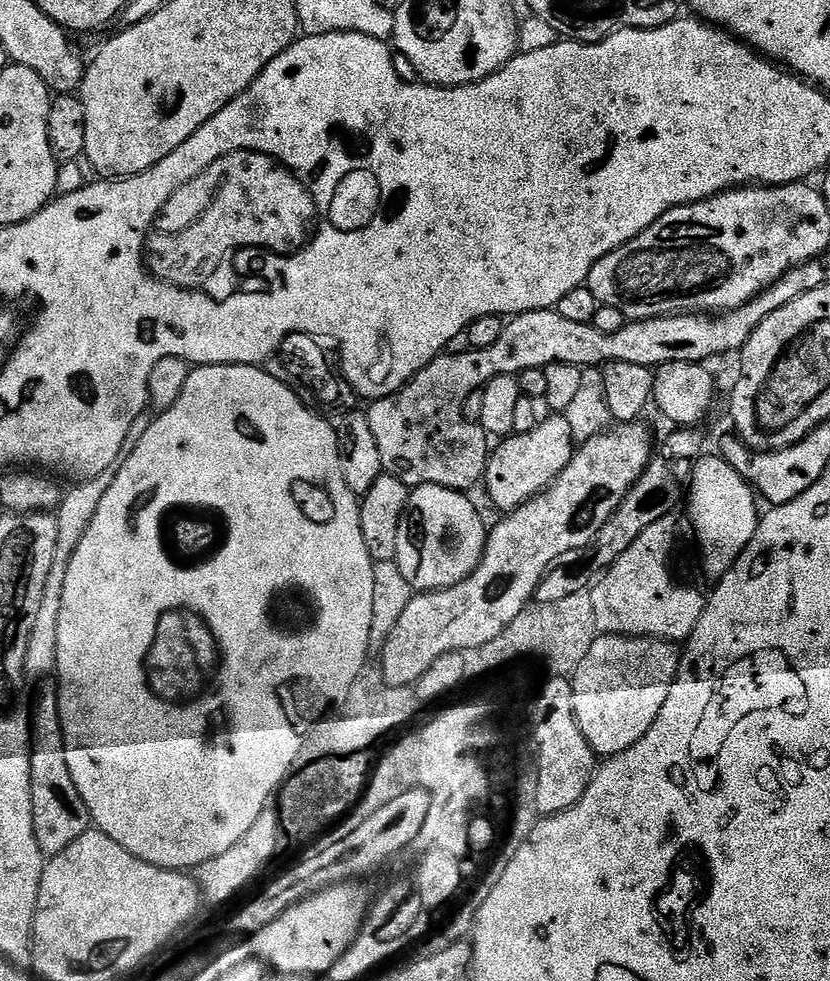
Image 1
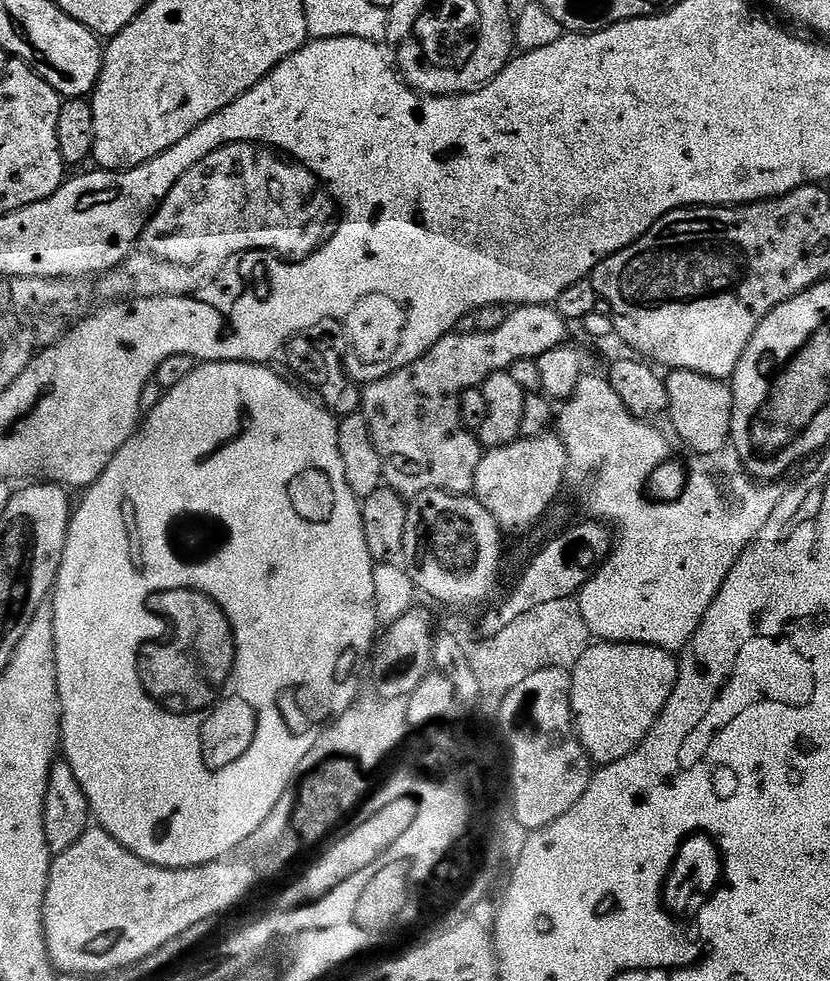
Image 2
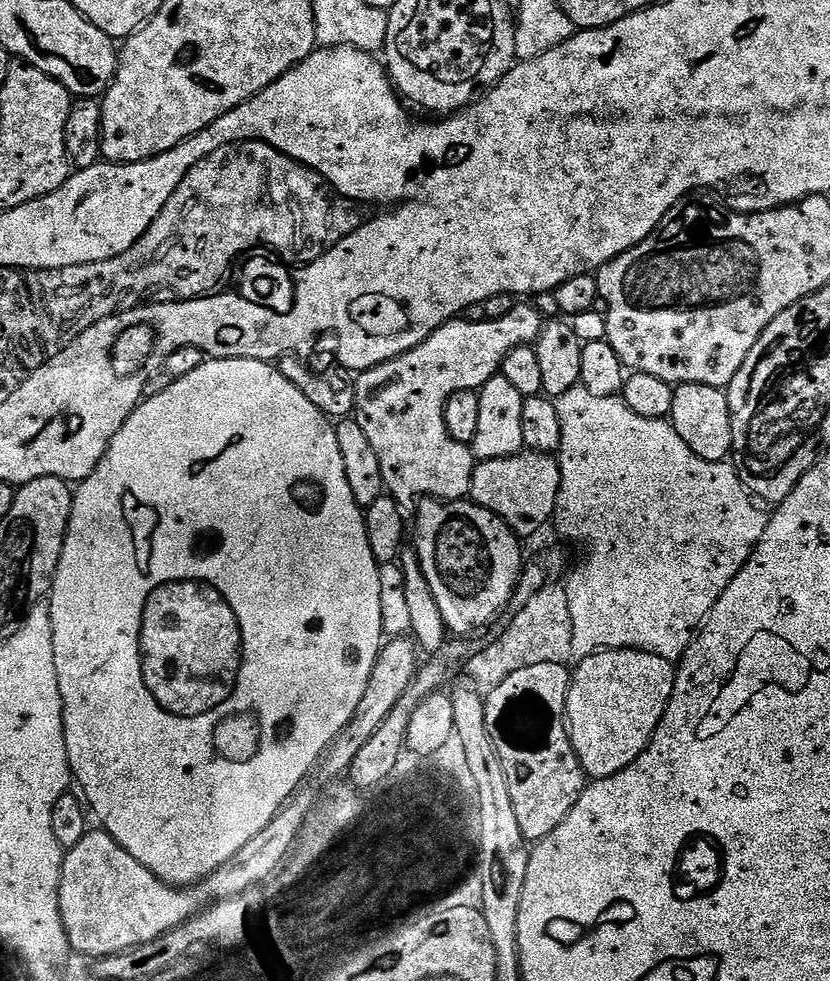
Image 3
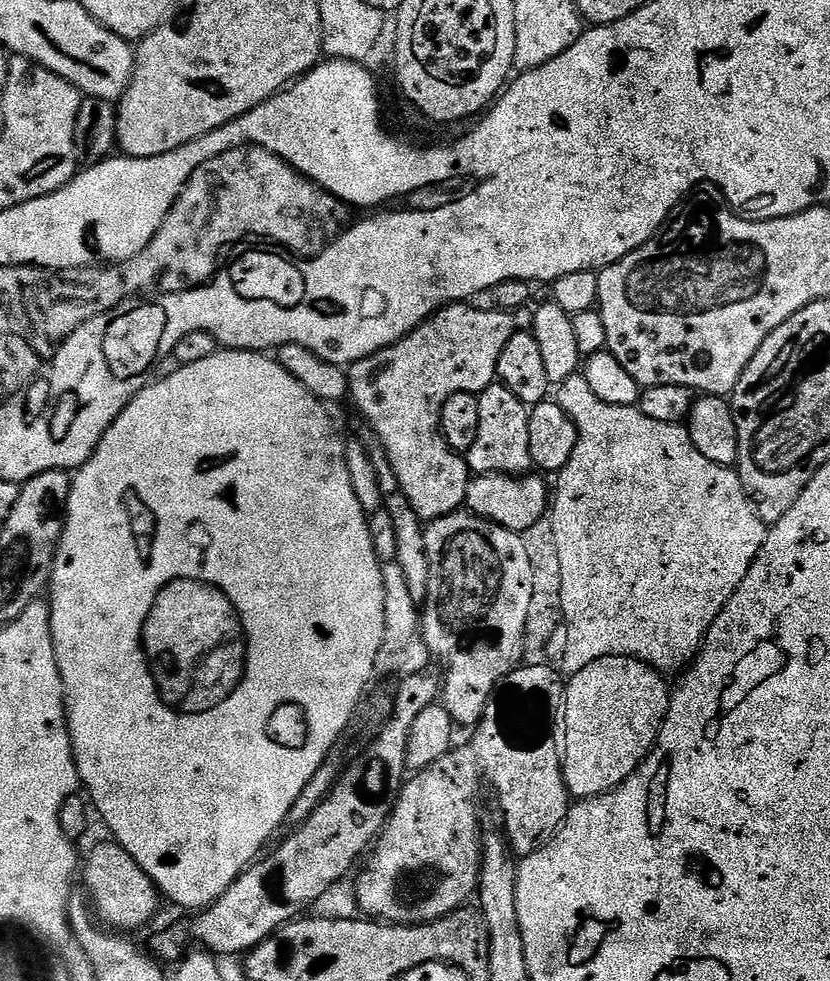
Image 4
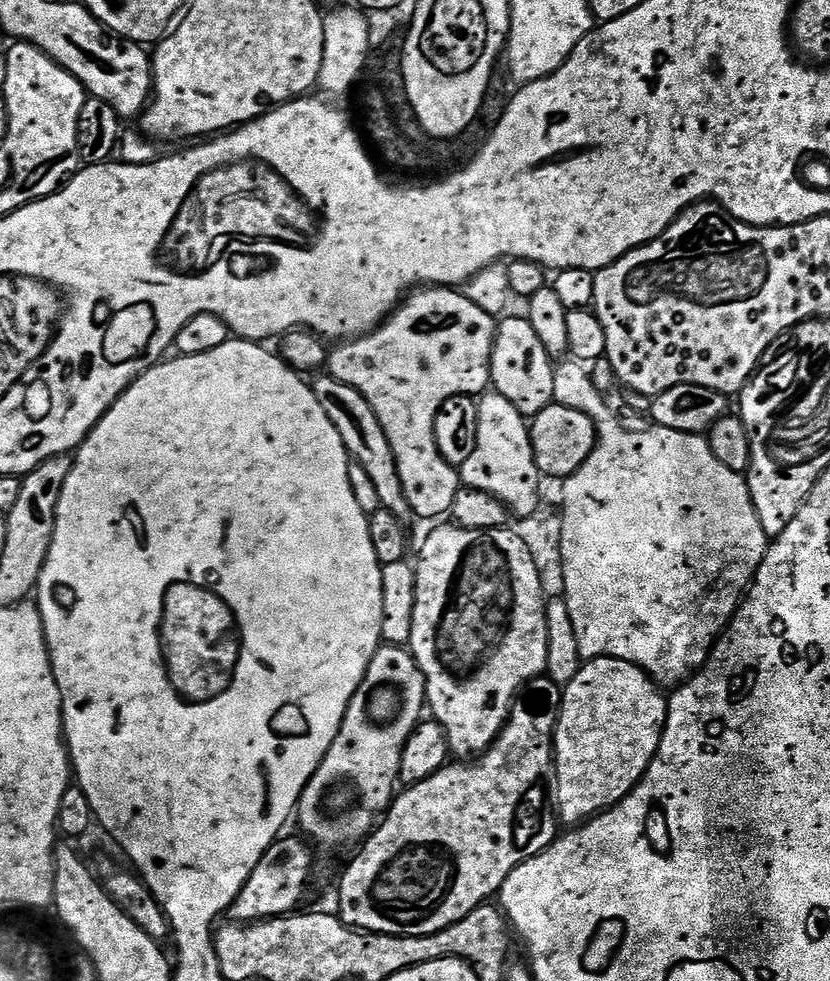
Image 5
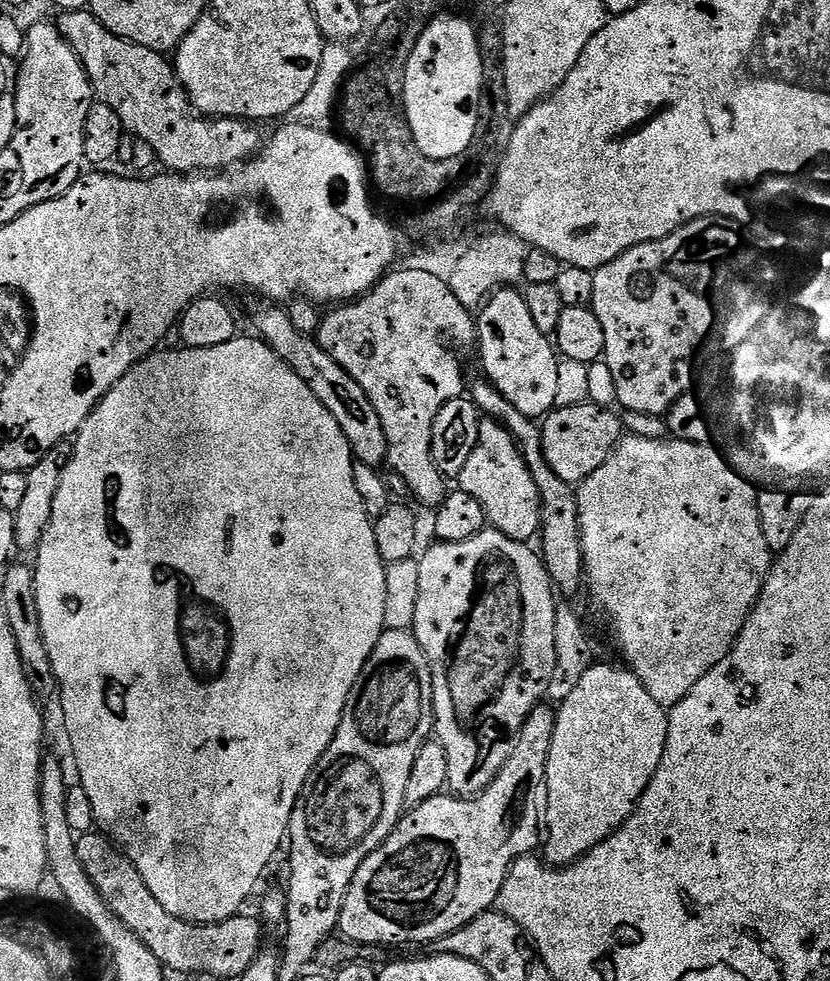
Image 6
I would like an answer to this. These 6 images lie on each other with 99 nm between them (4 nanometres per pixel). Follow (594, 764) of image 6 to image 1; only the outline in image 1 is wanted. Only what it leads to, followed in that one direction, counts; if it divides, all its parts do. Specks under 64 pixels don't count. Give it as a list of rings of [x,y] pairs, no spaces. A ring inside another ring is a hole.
[[[597,635],[596,641],[590,646],[590,654],[582,658],[582,666],[578,666],[578,670],[570,677],[576,721],[597,757],[617,756],[630,750],[630,746],[634,746],[644,737],[646,730],[654,726],[658,714],[662,714],[662,706],[666,706],[666,698],[676,680],[680,657],[677,645],[664,639],[651,636]]]

